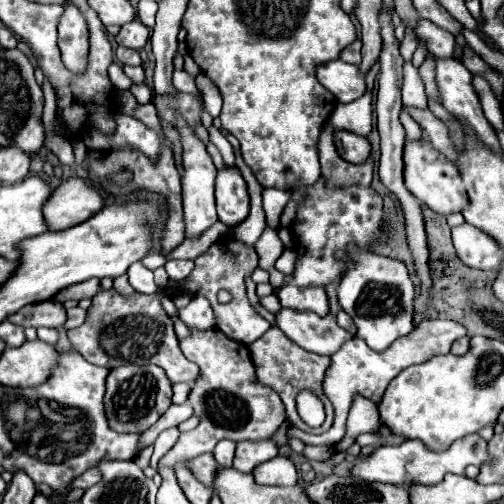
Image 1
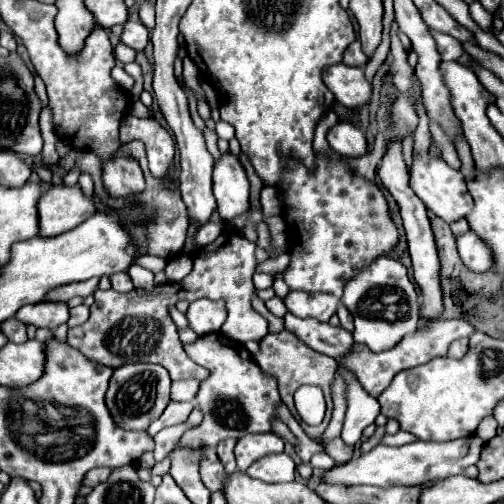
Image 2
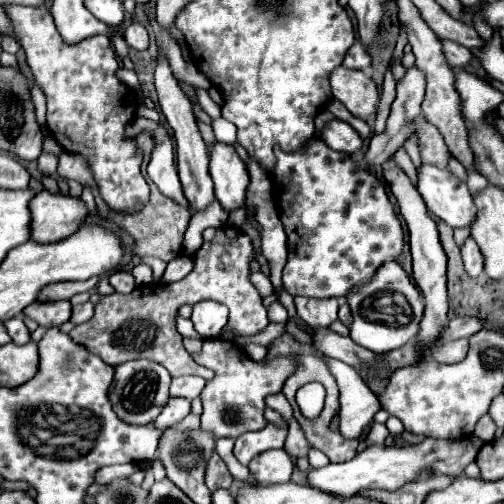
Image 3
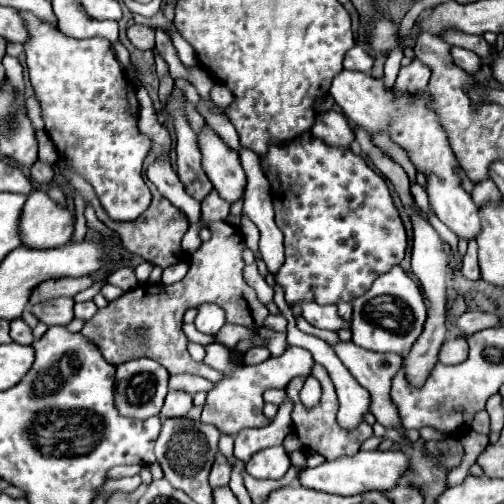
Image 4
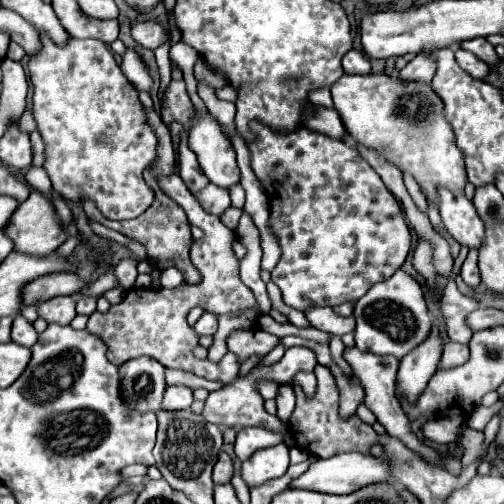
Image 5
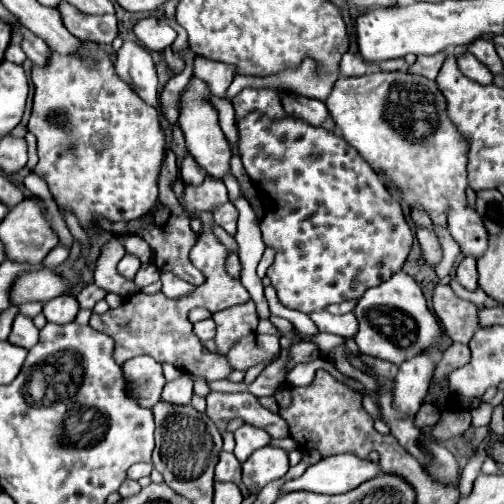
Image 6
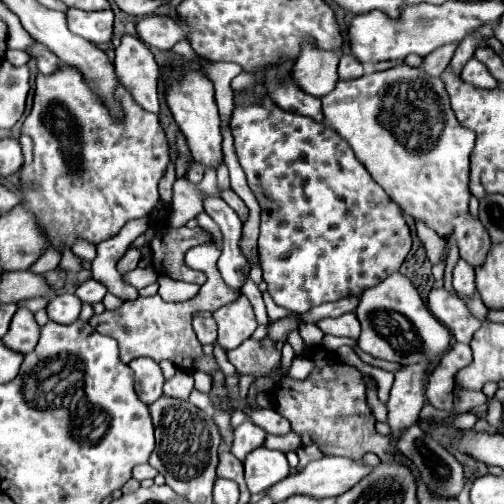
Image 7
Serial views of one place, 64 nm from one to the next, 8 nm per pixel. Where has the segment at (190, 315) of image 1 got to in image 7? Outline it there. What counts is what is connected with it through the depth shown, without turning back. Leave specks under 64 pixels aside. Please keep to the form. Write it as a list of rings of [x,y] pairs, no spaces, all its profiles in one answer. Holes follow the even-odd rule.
[[[196,316],[194,318],[194,332],[200,340],[200,344],[214,344],[216,342],[216,320],[210,316],[210,318],[204,318],[204,316]]]

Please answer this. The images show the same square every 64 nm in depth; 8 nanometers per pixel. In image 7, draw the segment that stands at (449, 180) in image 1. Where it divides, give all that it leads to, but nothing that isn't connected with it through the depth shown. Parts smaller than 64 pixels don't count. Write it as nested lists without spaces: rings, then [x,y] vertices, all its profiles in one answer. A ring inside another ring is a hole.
[[[464,214],[454,224],[454,238],[460,248],[460,258],[478,268],[490,250],[490,236],[478,218]]]

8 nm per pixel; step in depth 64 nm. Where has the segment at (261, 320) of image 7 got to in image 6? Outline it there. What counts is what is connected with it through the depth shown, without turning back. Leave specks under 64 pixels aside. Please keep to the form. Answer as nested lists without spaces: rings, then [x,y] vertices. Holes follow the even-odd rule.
[[[236,198],[230,202],[236,206],[240,218],[238,218],[238,236],[236,236],[236,242],[238,242],[238,256],[240,256],[240,262],[242,262],[242,272],[240,272],[240,282],[244,284],[244,288],[248,290],[250,298],[254,300],[256,304],[256,312],[258,312],[258,318],[266,320],[270,316],[268,312],[268,304],[266,304],[266,298],[264,298],[264,286],[262,286],[262,280],[256,276],[256,266],[264,254],[264,242],[262,242],[262,236],[260,236],[260,228],[256,224],[256,214],[250,206],[250,202],[246,198]]]

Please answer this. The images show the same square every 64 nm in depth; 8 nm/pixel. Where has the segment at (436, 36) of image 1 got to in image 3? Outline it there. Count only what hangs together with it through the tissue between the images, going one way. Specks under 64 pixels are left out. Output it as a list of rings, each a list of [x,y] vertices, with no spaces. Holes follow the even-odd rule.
[[[442,40],[442,44],[444,44],[446,60],[448,60],[452,66],[456,66],[456,68],[466,68],[466,66],[470,64],[470,60],[474,58],[474,54],[472,54],[468,48],[460,46],[460,44],[452,44],[452,42],[448,42],[448,40]]]

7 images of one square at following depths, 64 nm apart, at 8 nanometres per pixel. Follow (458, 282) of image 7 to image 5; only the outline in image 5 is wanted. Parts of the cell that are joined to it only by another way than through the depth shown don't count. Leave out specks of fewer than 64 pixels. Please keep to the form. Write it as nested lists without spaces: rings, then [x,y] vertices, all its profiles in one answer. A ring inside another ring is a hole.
[[[470,250],[470,252],[468,252],[468,258],[464,260],[462,270],[460,270],[462,280],[464,280],[470,288],[476,288],[476,286],[480,284],[480,274],[478,274],[478,266],[476,266],[476,256],[478,256],[478,250]]]

